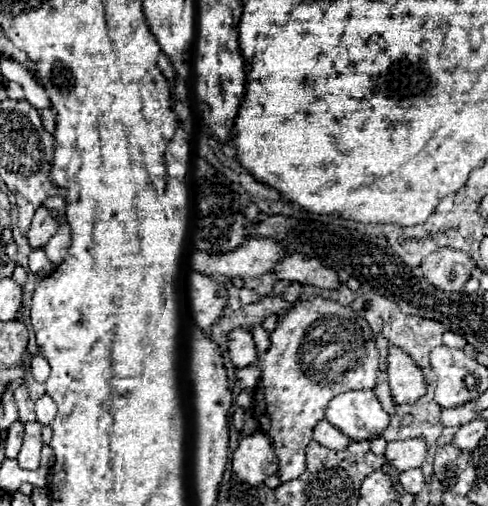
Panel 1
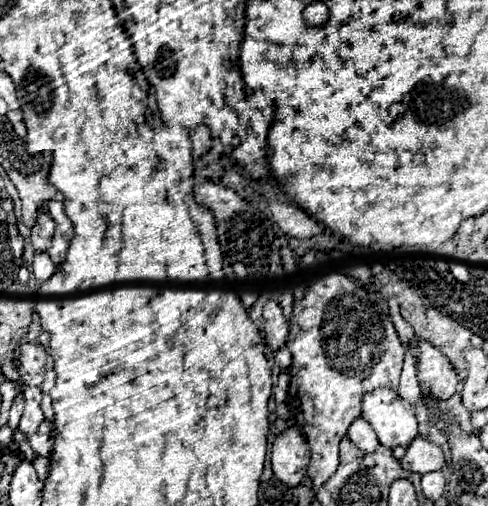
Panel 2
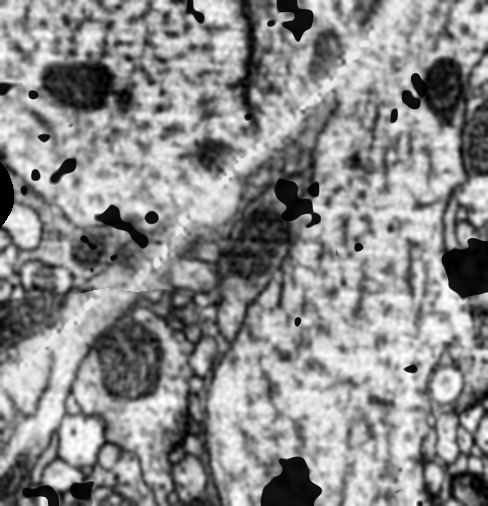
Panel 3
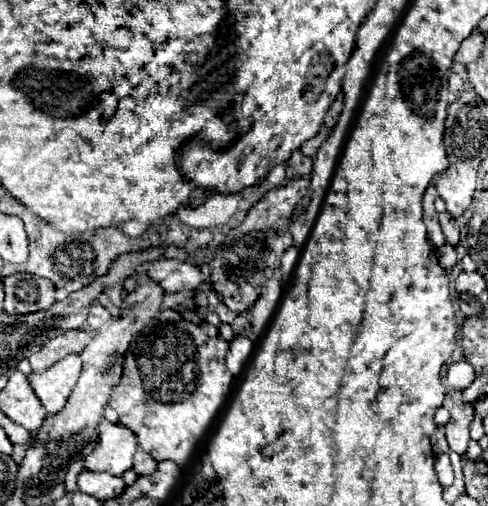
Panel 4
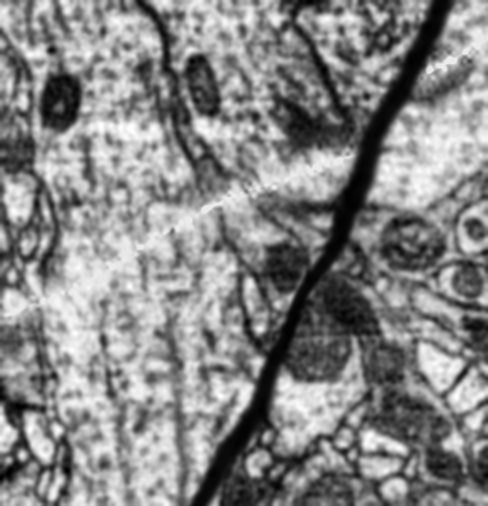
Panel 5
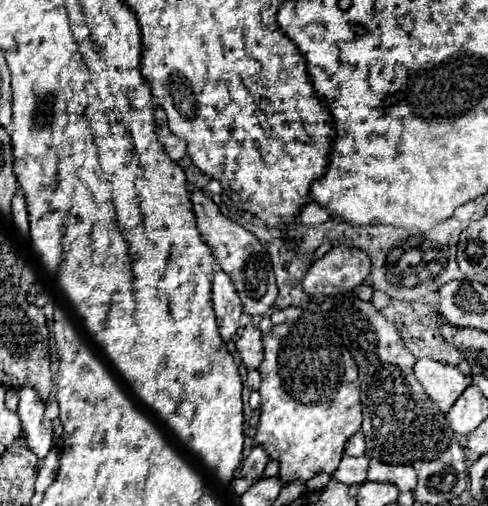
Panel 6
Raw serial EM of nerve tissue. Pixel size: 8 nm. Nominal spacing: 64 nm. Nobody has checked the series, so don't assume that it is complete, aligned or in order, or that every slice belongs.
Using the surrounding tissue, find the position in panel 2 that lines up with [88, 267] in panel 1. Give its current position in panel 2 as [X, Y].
[88, 269]

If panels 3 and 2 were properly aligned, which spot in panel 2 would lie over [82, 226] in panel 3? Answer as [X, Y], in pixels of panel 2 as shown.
[440, 243]

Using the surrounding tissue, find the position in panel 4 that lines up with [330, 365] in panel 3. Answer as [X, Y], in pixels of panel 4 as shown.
[338, 352]

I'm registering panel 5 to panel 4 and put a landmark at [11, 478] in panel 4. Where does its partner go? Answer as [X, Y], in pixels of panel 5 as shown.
[474, 462]

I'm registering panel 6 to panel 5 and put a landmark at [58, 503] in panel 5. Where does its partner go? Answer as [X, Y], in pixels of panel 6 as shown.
[46, 489]

